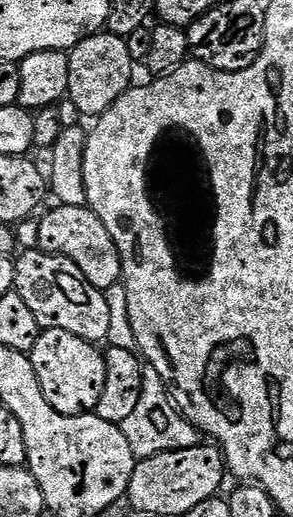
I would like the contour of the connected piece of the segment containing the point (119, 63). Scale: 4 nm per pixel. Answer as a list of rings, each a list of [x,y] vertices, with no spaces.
[[[102,30],[83,38],[68,53],[69,88],[68,101],[85,116],[98,118],[130,89],[133,79],[133,56],[124,37]]]

